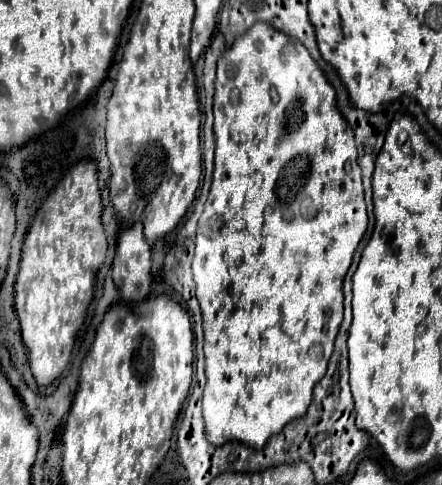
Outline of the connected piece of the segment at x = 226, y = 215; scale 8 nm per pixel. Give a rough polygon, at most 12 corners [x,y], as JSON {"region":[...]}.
{"region":[[268,23],[224,51],[202,415],[306,415],[366,227],[354,131]]}

